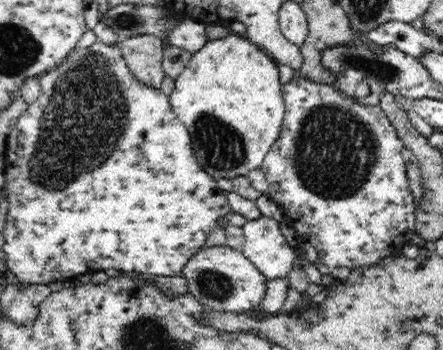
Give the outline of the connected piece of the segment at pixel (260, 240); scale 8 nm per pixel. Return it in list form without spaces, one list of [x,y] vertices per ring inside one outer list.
[[[260,218],[243,226],[245,241],[243,254],[264,275],[266,282],[288,278],[294,264],[306,263],[307,258],[298,247],[290,248],[280,231],[278,221]]]

